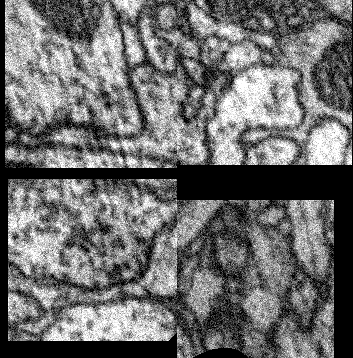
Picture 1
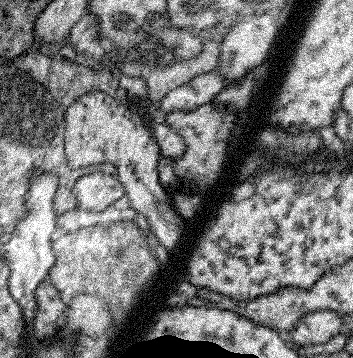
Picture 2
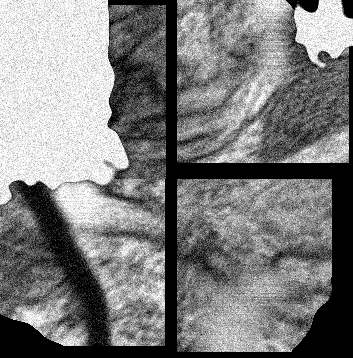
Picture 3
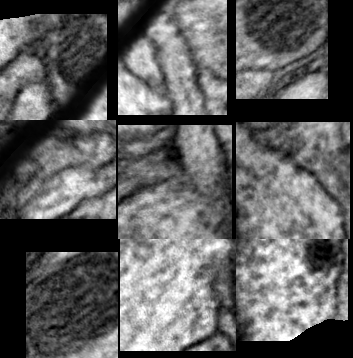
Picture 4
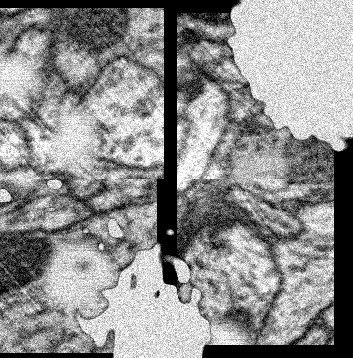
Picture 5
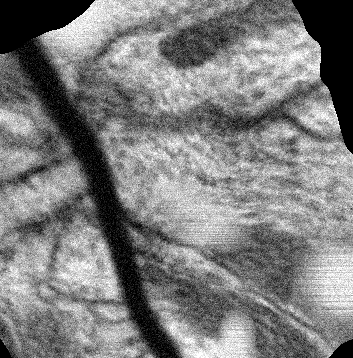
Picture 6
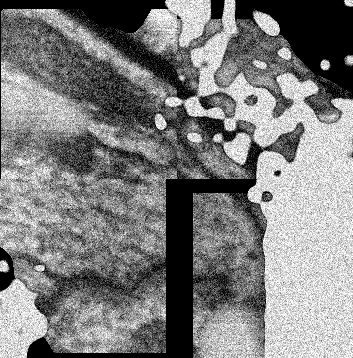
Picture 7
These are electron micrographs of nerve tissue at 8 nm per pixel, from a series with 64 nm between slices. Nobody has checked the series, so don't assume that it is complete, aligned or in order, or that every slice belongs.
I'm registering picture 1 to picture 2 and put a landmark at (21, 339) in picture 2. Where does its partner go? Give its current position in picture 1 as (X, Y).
(324, 341)

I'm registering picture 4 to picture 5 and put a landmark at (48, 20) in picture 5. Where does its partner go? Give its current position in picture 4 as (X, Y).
(39, 67)

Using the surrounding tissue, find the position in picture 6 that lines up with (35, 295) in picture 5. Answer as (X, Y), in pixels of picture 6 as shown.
(285, 215)

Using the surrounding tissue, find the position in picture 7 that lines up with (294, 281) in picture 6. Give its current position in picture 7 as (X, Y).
(22, 123)

